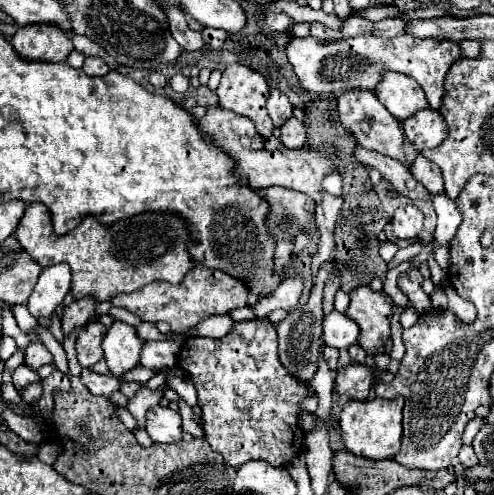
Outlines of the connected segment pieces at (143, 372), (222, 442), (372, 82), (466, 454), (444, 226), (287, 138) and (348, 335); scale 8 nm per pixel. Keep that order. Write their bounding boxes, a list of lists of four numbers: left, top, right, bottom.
[[122,365,154,383],[178,319,312,469],[286,35,460,109],[458,445,478,469],[432,193,462,245],[280,117,306,149],[324,309,360,349]]

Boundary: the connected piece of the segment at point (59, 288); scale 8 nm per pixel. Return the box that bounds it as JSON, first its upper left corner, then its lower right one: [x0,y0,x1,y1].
[28,265,70,317]

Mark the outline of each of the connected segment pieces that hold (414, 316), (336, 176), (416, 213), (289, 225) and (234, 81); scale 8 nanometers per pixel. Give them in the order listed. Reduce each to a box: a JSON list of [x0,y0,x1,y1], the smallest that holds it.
[[400,307,420,329],[324,173,342,195],[392,203,424,239],[260,187,316,241],[216,63,274,137]]

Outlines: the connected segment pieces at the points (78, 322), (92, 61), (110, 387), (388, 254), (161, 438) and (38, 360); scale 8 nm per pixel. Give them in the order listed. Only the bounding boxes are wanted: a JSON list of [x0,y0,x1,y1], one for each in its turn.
[[62,297,98,335],[82,57,110,77],[82,369,120,397],[380,239,400,261],[146,405,182,443],[24,333,54,369]]

